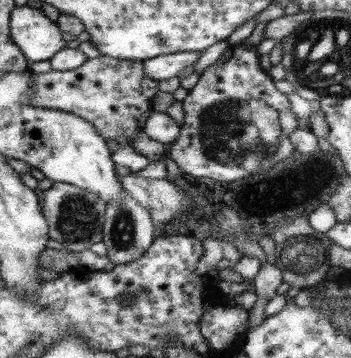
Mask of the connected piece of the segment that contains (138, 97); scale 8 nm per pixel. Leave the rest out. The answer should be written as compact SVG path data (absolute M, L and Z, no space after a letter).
M100 55L87 60L71 71L33 74L29 106L51 108L71 112L91 122L105 138L117 140L119 136L130 138L143 131L147 117L151 115L152 100L160 92L157 80L151 80L143 72L143 61L120 60Z

